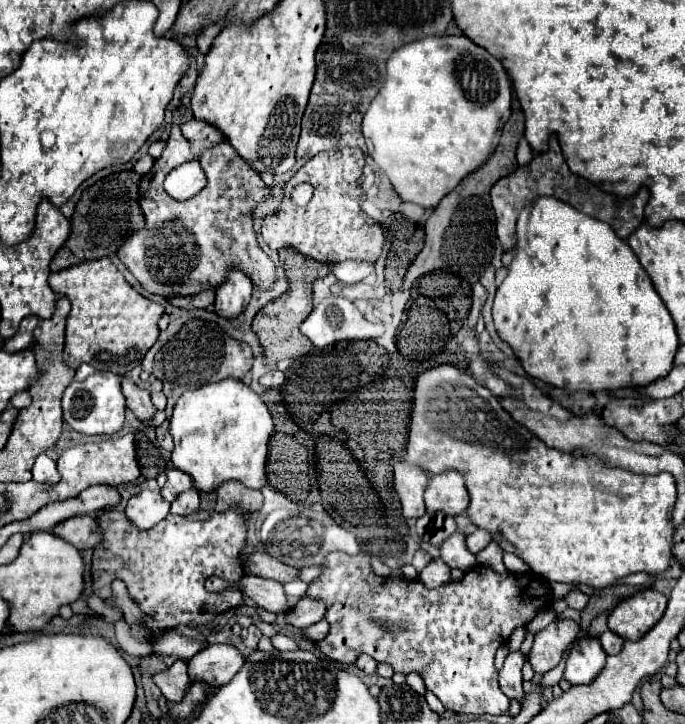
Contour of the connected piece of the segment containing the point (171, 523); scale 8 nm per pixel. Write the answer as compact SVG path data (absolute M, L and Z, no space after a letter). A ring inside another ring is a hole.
M207 509L187 517L167 515L149 531L139 531L127 521L125 513L107 511L99 517L99 527L103 531L103 543L93 553L93 593L101 599L109 599L113 595L111 583L115 579L125 581L129 597L147 619L155 621L153 633L157 635L149 635L149 641L159 639L159 633L179 625L209 625L217 613L243 605L239 591L209 593L205 581L217 575L229 583L237 583L243 575L237 557L241 557L245 549L245 515L233 509L225 513ZM203 605L207 605L207 611L201 611Z

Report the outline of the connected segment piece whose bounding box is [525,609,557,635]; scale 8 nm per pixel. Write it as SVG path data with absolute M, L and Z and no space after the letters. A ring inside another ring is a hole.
M543 609L543 611L539 611L539 615L525 627L525 631L527 633L531 633L531 635L535 635L535 633L539 633L543 627L547 627L551 621L555 621L557 619L557 615L555 615L555 611L551 611L551 609Z

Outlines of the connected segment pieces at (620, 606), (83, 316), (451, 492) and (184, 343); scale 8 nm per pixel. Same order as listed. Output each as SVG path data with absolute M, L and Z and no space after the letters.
M641 589L619 601L609 613L609 629L627 641L637 641L665 613L667 597L657 589Z
M109 259L85 261L77 267L51 273L49 285L71 303L63 349L65 363L71 369L89 363L95 369L127 375L131 369L141 365L141 359L159 337L157 321L163 315L163 307L141 297Z
M445 471L433 475L425 489L425 505L429 513L443 511L447 515L459 515L469 505L469 493L463 483L463 475L457 471Z
M197 319L185 323L181 327L181 331L173 337L173 341L169 341L155 355L153 373L157 379L163 381L163 393L167 395L167 409L165 409L167 421L155 429L159 447L165 451L173 449L173 439L169 435L169 415L171 415L177 399L181 397L181 393L185 393L187 389L199 389L201 385L207 385L207 383L223 381L225 377L243 381L245 375L251 371L251 367L253 367L253 355L251 355L251 347L247 343L239 343L239 341L231 339L215 323L197 321Z

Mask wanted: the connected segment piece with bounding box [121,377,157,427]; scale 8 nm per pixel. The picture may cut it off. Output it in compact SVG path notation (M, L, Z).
M127 377L121 379L121 385L123 385L125 399L127 399L127 407L135 413L135 417L137 417L141 423L145 423L145 425L151 427L151 419L153 419L153 415L157 413L157 409L155 409L153 403L151 403L149 391L139 389L139 387L133 385Z

